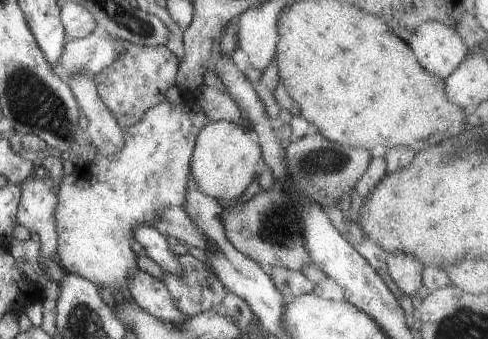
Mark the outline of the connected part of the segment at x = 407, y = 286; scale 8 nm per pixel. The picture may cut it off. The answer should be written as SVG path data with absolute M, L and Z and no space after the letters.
M389 253L386 264L392 280L405 295L413 297L422 283L424 266L414 255Z

